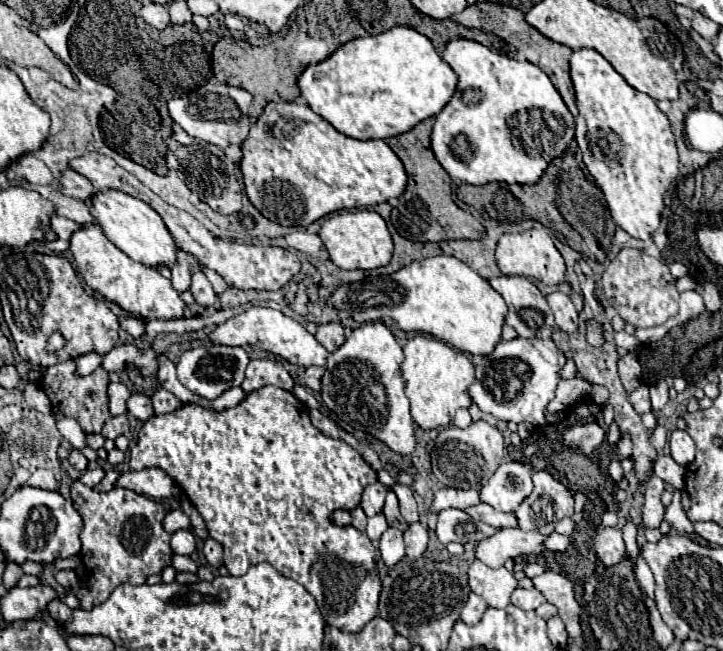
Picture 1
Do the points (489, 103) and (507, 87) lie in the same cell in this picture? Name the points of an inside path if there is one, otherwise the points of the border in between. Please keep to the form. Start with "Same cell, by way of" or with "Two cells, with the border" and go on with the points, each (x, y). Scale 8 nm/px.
Same cell, by way of (498, 96)

